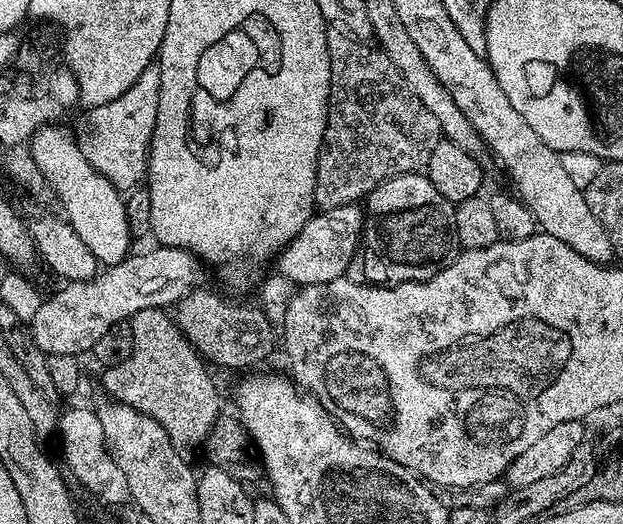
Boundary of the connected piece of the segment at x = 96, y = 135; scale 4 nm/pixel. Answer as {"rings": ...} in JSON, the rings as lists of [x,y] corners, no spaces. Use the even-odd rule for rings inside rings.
{"rings":[[[152,64],[133,80],[133,88],[128,88],[117,96],[117,100],[109,100],[109,104],[90,107],[91,114],[91,131],[87,134],[87,142],[82,143],[83,155],[86,156],[87,162],[105,176],[121,192],[128,192],[140,185],[147,176],[147,157],[151,147],[151,137],[153,128],[157,124],[157,104],[161,100],[161,72],[158,65]]]}

